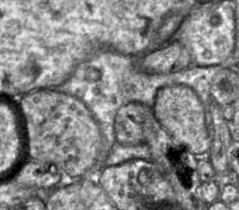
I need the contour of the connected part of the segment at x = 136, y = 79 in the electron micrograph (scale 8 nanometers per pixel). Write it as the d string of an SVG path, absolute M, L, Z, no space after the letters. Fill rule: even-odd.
M99 51L91 55L88 59L78 64L71 76L61 85L50 87L80 99L91 111L97 121L101 132L100 151L96 162L89 169L88 175L96 177L105 167L104 162L109 155L113 145L116 143L114 123L117 111L121 106L130 102L138 102L153 109L158 91L161 88L186 85L190 87L201 100L205 110L205 126L209 132L210 139L213 137L213 126L210 107L213 102L211 95L211 83L214 76L220 72L220 65L200 67L191 64L185 69L168 74L148 74L141 70L140 60L142 56L135 57L123 55L114 51ZM89 68L99 71L97 80L90 80L87 76Z

